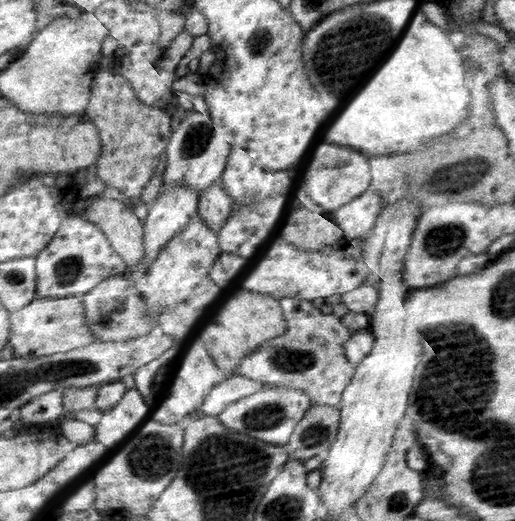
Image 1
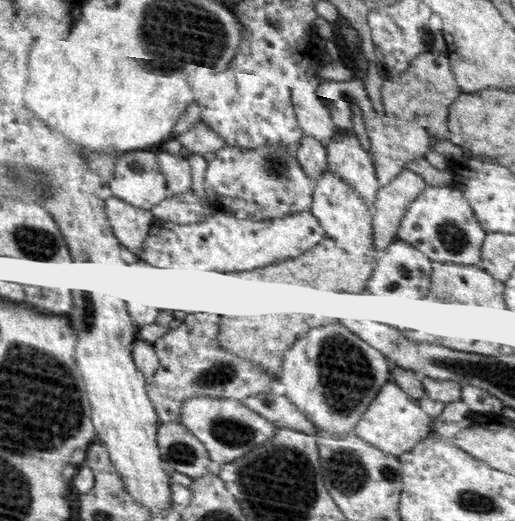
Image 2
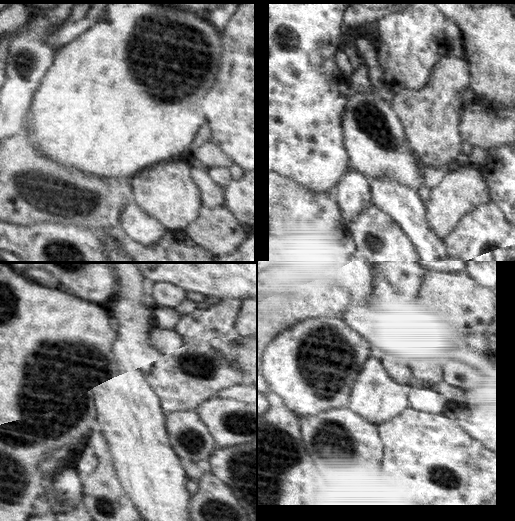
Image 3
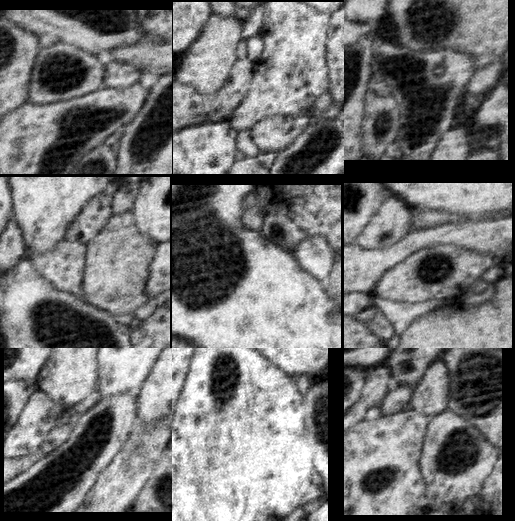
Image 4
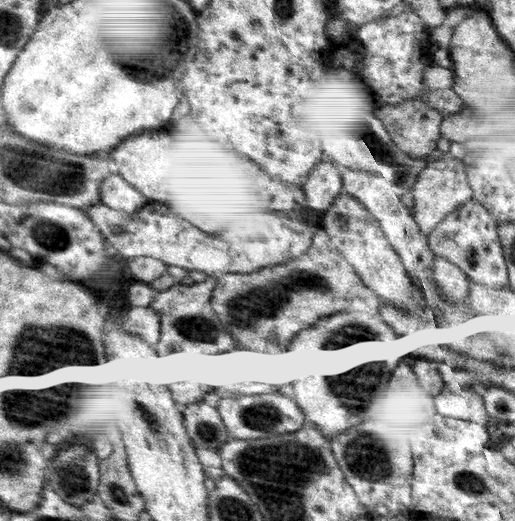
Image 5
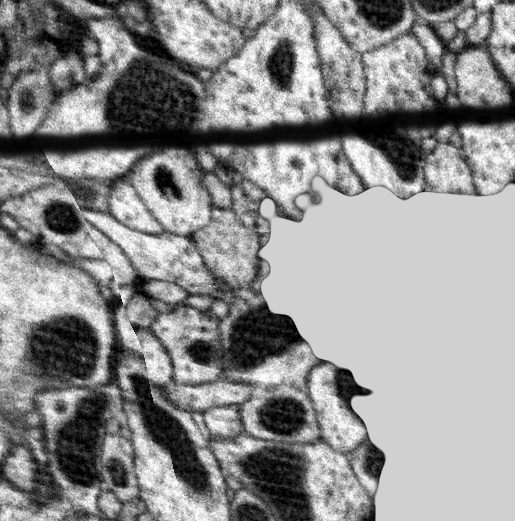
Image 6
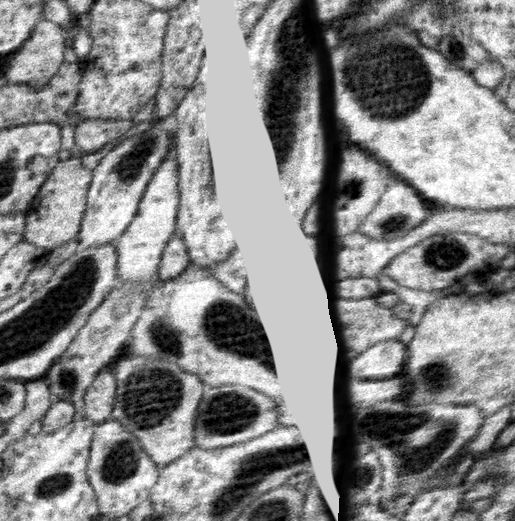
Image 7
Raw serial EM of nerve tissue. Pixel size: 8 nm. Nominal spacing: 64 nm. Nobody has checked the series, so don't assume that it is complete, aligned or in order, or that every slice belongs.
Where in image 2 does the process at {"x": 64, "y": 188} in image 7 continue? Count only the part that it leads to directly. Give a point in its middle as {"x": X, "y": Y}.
{"x": 391, "y": 199}

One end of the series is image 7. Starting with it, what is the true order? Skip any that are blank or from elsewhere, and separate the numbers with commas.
7, 4, 6, 5, 3, 1, 2

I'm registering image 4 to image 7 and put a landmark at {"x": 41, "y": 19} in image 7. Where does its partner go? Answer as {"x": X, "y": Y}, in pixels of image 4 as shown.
{"x": 213, "y": 19}

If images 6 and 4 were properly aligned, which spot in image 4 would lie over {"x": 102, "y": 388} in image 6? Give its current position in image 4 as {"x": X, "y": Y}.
{"x": 397, "y": 55}

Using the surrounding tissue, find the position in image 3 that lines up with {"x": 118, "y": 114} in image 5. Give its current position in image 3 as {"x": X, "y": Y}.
{"x": 136, "y": 143}

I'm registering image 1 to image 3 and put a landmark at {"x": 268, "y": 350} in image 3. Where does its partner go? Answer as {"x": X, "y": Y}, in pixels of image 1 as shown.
{"x": 207, "y": 360}

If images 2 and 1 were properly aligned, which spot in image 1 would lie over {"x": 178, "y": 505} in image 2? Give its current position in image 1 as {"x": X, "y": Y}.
{"x": 323, "y": 487}

